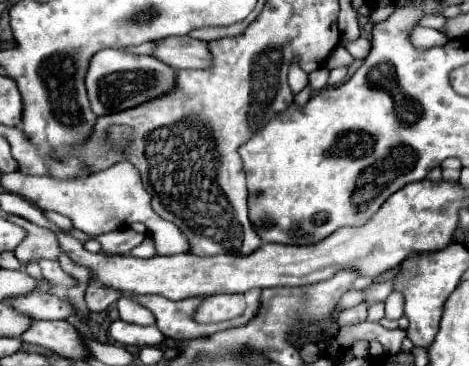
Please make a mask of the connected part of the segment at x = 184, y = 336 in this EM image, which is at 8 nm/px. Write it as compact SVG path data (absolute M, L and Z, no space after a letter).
M252 288L252 290L248 290L248 292L244 294L244 296L246 296L246 310L244 310L242 316L238 316L238 318L234 318L234 320L218 322L218 324L198 324L198 322L194 320L194 314L196 314L196 310L200 308L200 302L202 302L204 298L186 298L186 300L180 300L180 302L172 302L172 300L160 298L160 296L132 296L132 298L138 300L142 306L146 306L146 308L156 316L156 326L160 328L160 332L162 332L164 336L170 336L170 338L174 338L174 340L190 340L190 338L204 338L204 336L210 336L210 334L214 334L214 332L220 332L220 330L226 330L226 328L234 328L234 326L242 326L244 322L250 322L250 320L256 316L258 306L260 306L260 304L258 304L258 302L260 302L258 292L260 292L260 290Z

